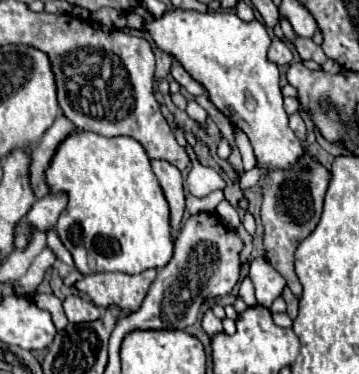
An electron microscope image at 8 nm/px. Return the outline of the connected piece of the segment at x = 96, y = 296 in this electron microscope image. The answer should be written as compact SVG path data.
M144 270L140 274L102 272L84 276L74 286L86 292L96 306L106 308L108 304L116 304L122 308L124 314L128 314L140 306L154 278L156 270Z

